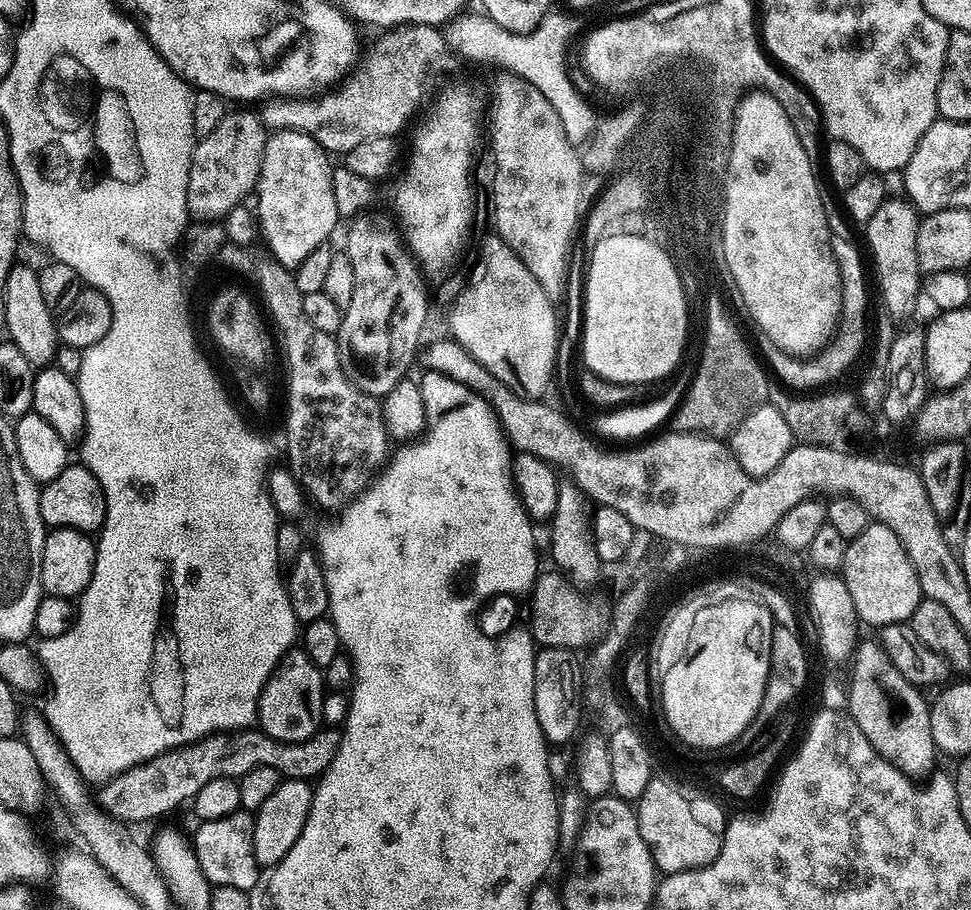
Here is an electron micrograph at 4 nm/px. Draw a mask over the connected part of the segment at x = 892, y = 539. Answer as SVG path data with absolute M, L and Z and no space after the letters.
M875 522L869 523L858 538L848 541L842 578L846 582L846 590L850 590L850 598L854 598L854 610L865 625L883 626L911 621L922 599L918 574L902 542L898 542L898 534Z

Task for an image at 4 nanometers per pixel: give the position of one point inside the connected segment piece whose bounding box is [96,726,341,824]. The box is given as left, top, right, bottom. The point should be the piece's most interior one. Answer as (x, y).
(148, 790)

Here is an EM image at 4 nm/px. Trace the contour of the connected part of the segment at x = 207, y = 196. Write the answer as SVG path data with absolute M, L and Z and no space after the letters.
M232 110L227 111L222 122L218 122L218 126L215 130L210 130L210 134L199 137L197 139L193 150L192 150L192 161L190 162L190 170L188 171L188 215L193 221L196 222L216 222L219 221L227 212L234 210L234 206L239 204L244 204L245 201L253 195L255 186L258 181L260 181L260 167L262 166L262 154L266 150L266 142L270 135L269 129L264 127L260 117L257 113L250 112L232 112Z

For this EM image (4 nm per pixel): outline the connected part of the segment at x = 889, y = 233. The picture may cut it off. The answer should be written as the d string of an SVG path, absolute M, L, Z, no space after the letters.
M885 199L884 204L878 206L874 218L870 218L870 222L863 225L862 232L868 239L869 250L872 251L870 264L871 267L872 264L876 267L876 284L880 287L880 300L885 308L883 311L893 317L912 316L916 312L916 307L922 303L922 271L917 255L920 220L916 209L907 199L892 199Z

